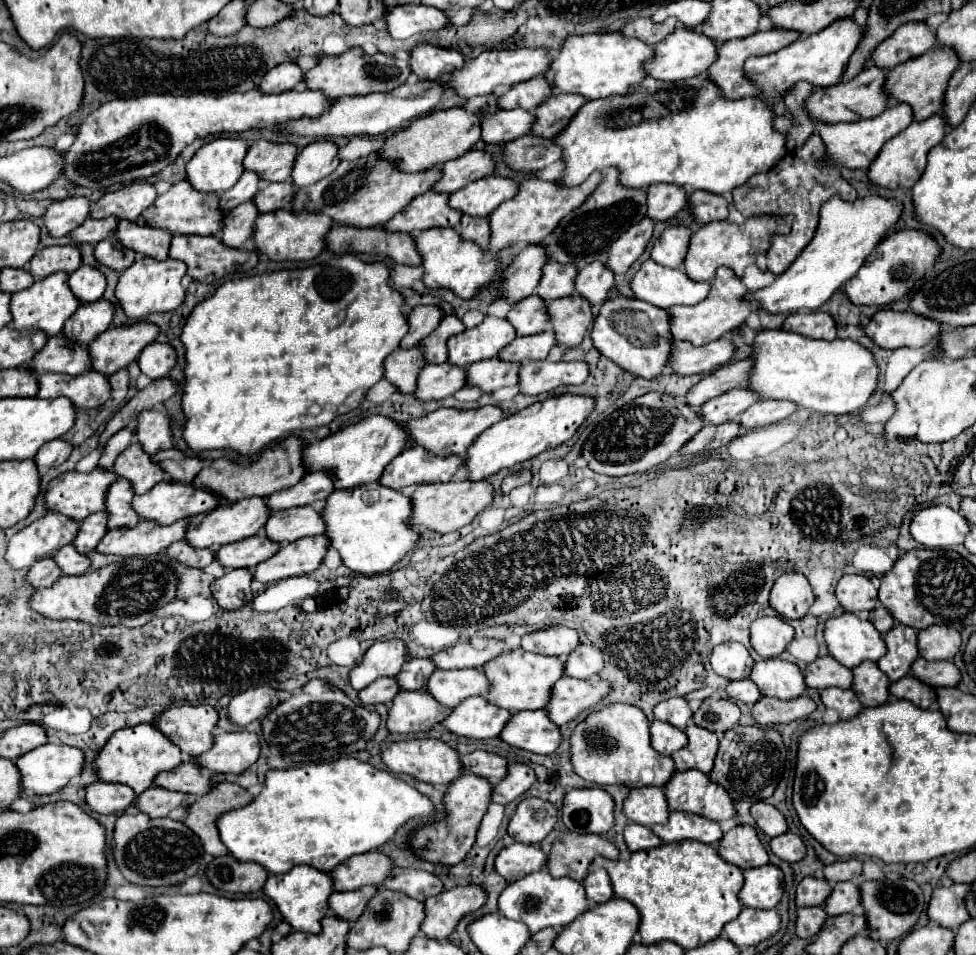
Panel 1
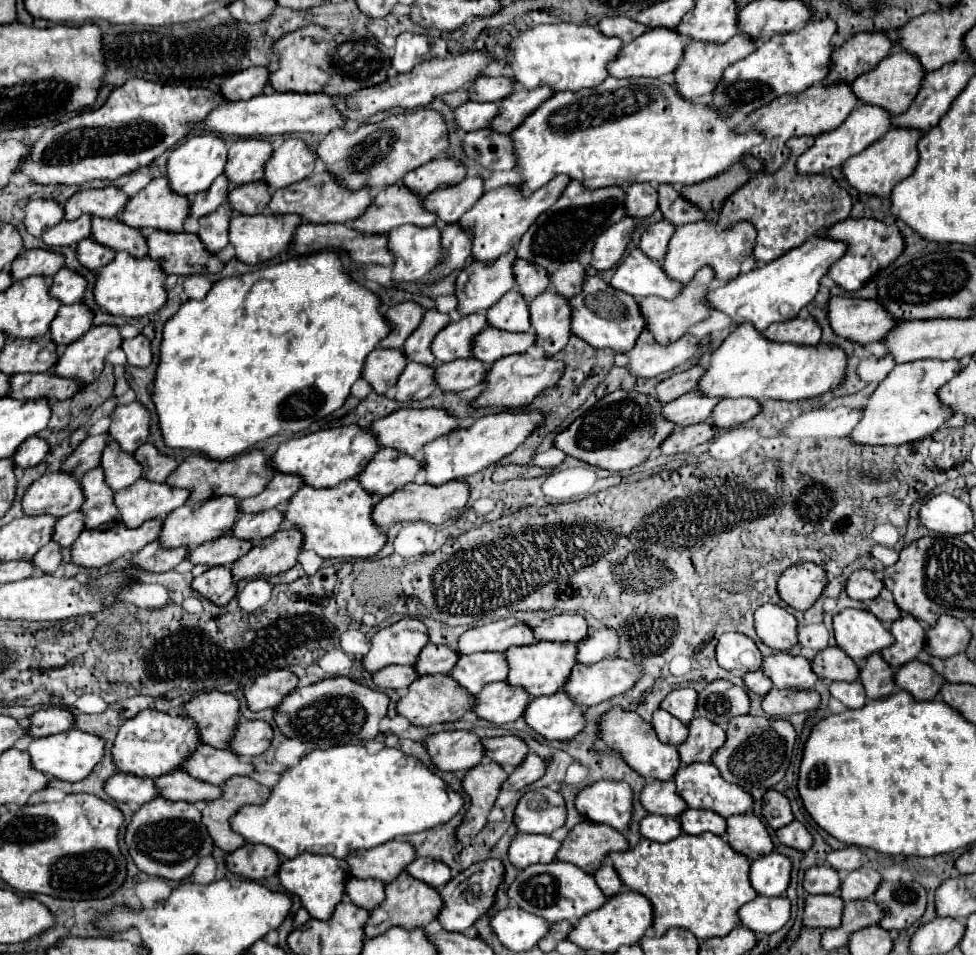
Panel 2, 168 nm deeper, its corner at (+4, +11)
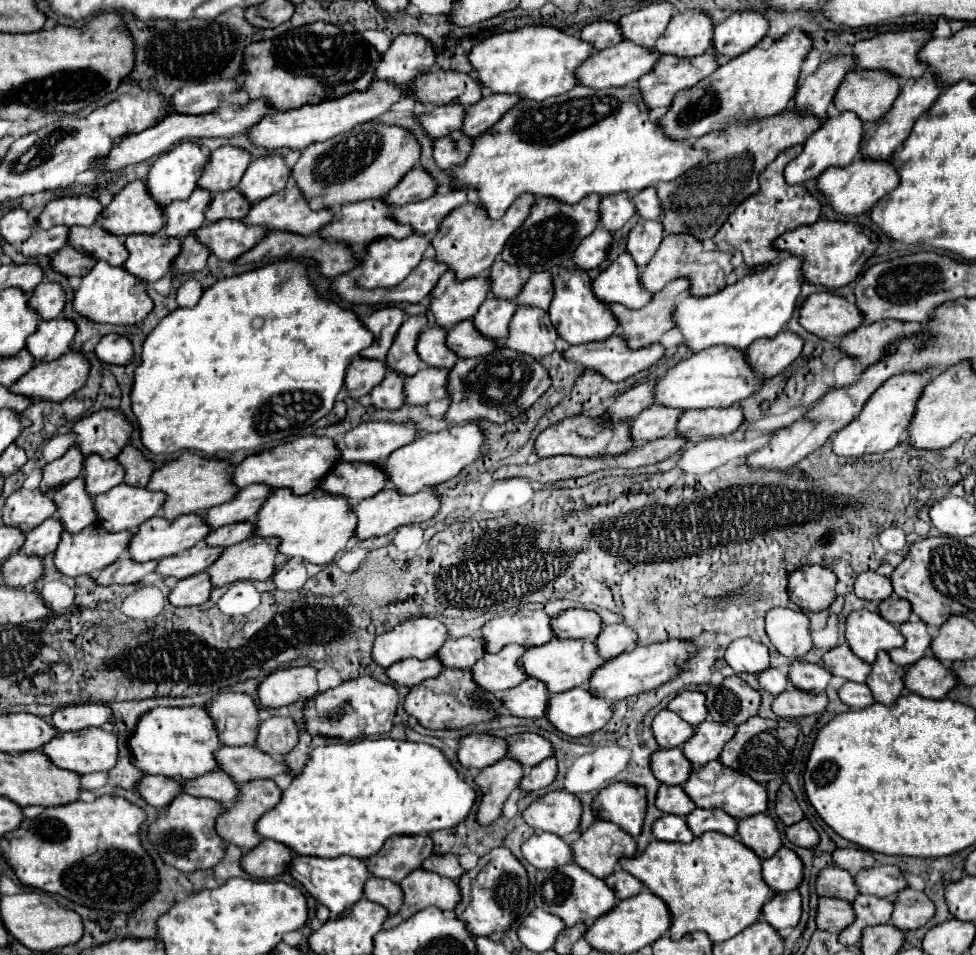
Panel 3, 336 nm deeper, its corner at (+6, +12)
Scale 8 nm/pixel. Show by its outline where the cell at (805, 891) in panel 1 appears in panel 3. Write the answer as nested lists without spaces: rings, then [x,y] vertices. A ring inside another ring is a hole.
[[[834,866],[820,870],[816,878],[816,890],[818,890],[818,896],[832,896],[848,902],[852,902],[858,894],[852,874]]]

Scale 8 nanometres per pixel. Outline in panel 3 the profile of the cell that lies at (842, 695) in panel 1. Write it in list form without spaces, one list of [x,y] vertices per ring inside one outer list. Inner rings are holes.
[[[844,682],[842,688],[838,690],[838,696],[846,706],[850,706],[854,710],[866,708],[874,702],[870,688],[866,684],[858,684],[858,682]]]

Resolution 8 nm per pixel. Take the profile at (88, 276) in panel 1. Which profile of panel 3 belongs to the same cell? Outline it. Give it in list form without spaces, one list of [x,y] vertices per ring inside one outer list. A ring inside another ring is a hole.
[[[44,282],[30,296],[30,306],[40,314],[42,320],[60,318],[64,304],[66,292],[58,282]]]

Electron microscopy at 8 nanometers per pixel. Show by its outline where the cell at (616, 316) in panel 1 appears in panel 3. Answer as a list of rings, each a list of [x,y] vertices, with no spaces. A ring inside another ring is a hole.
[[[554,268],[554,300],[550,302],[548,314],[558,330],[558,336],[568,344],[584,344],[594,340],[606,340],[618,328],[616,316],[610,312],[610,304],[602,304],[602,300],[594,300],[590,292],[590,276],[580,268]]]

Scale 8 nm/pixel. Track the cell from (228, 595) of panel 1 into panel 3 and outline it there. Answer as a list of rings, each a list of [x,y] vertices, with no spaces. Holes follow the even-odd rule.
[[[200,572],[180,580],[170,592],[170,602],[174,606],[198,606],[210,600],[210,592],[212,592],[210,574]]]

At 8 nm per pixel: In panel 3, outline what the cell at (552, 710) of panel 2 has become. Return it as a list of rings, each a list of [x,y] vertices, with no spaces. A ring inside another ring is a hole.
[[[580,686],[550,696],[546,720],[564,736],[578,738],[600,730],[612,716],[612,704]]]

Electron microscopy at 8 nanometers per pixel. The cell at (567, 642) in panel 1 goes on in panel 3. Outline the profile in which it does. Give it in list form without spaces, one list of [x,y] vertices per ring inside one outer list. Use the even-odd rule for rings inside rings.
[[[576,608],[576,610],[564,610],[556,618],[552,618],[552,628],[554,634],[560,634],[560,638],[594,640],[602,628],[602,622],[596,612]]]

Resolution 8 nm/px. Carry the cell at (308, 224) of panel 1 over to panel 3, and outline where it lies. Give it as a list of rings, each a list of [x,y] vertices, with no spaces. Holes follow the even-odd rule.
[[[218,220],[194,232],[218,260],[234,262],[266,236],[266,228],[250,226],[242,220]]]

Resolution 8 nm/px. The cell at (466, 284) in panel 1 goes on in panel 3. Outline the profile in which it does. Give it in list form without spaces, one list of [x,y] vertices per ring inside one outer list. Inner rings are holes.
[[[410,234],[408,238],[396,240],[396,238],[382,238],[382,240],[374,240],[364,254],[360,254],[360,268],[362,268],[362,276],[358,278],[358,284],[362,288],[392,288],[398,286],[416,266],[418,262],[424,258],[424,252],[430,246],[430,238],[426,236],[416,236]]]

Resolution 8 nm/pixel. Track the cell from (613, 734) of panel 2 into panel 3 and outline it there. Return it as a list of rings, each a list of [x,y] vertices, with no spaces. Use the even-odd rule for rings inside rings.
[[[680,748],[656,750],[650,758],[650,768],[662,784],[684,784],[692,772],[692,764]]]

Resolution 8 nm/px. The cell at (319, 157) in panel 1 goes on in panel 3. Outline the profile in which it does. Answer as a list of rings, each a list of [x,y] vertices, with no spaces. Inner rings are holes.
[[[278,154],[256,158],[250,162],[238,188],[252,204],[256,204],[266,196],[282,190],[290,178],[290,172],[292,168],[284,164],[284,158]]]

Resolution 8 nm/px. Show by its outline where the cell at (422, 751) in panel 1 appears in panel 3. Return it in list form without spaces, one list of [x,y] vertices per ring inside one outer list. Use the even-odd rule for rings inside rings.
[[[472,732],[458,740],[456,756],[464,768],[486,768],[506,756],[506,742],[484,732]]]

